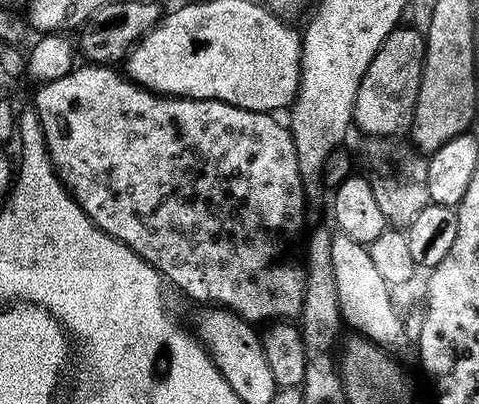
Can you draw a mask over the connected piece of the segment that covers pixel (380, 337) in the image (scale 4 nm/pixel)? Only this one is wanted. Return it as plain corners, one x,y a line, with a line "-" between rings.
340,232
334,233
329,242
327,255
330,258
331,272
334,274
335,292
338,293
338,308
341,310
341,321
362,338
368,338
374,346
406,345
405,323
402,315
393,308
389,296
391,287
379,276
375,264
371,261
369,247
366,243
356,242

